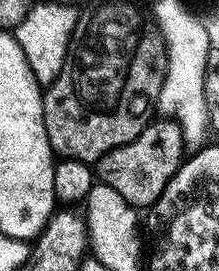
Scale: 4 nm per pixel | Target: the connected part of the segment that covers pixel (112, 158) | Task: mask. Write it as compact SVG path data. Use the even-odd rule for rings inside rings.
M158 119L146 126L132 143L124 143L104 154L96 163L96 177L99 182L113 190L133 207L153 206L160 199L164 187L174 177L178 166L184 160L184 142L177 125Z

